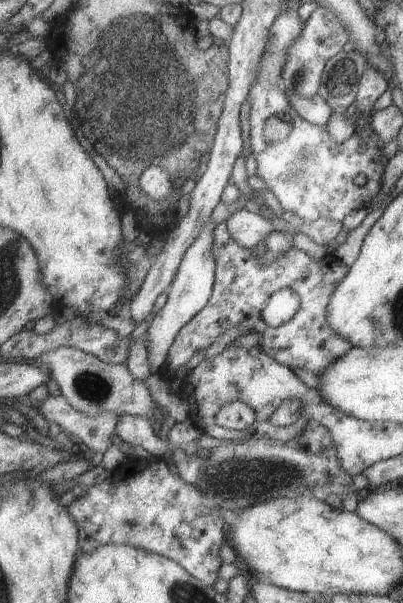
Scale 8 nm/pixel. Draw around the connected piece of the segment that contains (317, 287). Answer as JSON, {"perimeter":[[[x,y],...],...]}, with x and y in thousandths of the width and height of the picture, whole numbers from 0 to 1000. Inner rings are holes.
{"perimeter":[[[558,367],[529,376],[529,428],[533,428],[531,471],[519,499],[464,534],[449,541],[449,546],[434,554],[429,570],[414,580],[414,610],[409,617],[419,624],[429,620],[447,622],[454,615],[454,605],[494,580],[511,580],[519,572],[558,547],[588,541],[605,544],[615,552],[633,552],[648,557],[640,574],[677,597],[702,604],[717,612],[747,610],[772,617],[777,624],[792,624],[797,617],[806,617],[806,610],[821,607],[821,600],[831,600],[841,590],[856,590],[856,584],[873,575],[866,567],[856,567],[851,561],[816,544],[809,527],[809,509],[839,474],[839,469],[861,454],[864,443],[844,434],[829,423],[811,420],[797,431],[777,431],[732,410],[712,411],[687,431],[667,434],[667,438],[648,438],[643,425],[623,415],[623,411],[603,411],[591,408],[561,385]],[[697,478],[717,478],[727,481],[744,494],[742,516],[707,537],[677,542],[663,541],[643,524],[643,517],[658,509],[660,499],[675,486]]]}

